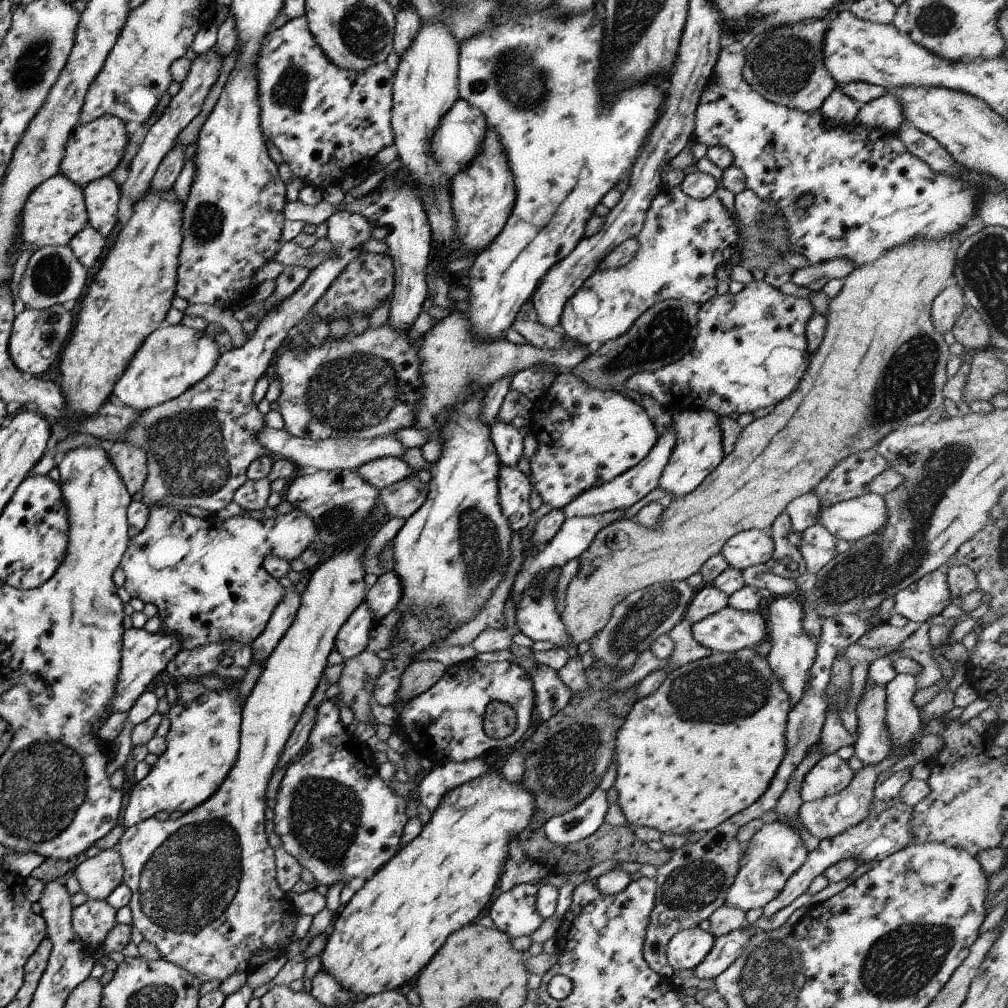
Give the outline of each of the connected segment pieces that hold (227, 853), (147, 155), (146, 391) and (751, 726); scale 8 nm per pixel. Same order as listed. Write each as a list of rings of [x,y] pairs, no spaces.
[[[364,538],[361,540],[362,546],[359,546],[359,542],[357,541],[354,545],[338,548],[334,556],[324,563],[319,563],[308,573],[308,584],[305,591],[301,594],[302,600],[294,622],[292,622],[292,626],[288,628],[286,634],[280,639],[280,642],[278,642],[276,648],[274,648],[272,654],[266,660],[261,675],[257,678],[250,695],[247,696],[242,706],[238,758],[232,770],[228,773],[226,780],[222,782],[222,786],[219,786],[218,790],[206,802],[203,802],[200,806],[194,808],[194,810],[184,813],[177,820],[168,819],[166,821],[160,821],[155,817],[150,817],[144,820],[144,822],[139,822],[137,825],[125,828],[124,834],[122,834],[116,846],[116,850],[122,856],[122,866],[124,866],[123,882],[131,890],[131,899],[127,905],[130,907],[133,916],[132,926],[136,926],[144,940],[156,946],[162,959],[174,963],[176,966],[180,966],[182,970],[190,972],[192,976],[196,976],[202,982],[218,980],[218,982],[222,983],[226,978],[229,978],[236,972],[244,971],[249,973],[250,970],[254,971],[255,968],[268,962],[268,960],[285,955],[287,946],[292,942],[292,936],[294,936],[294,931],[296,930],[295,924],[298,912],[292,904],[289,893],[282,890],[277,881],[277,864],[275,862],[274,848],[268,843],[268,836],[266,835],[266,821],[270,816],[270,811],[266,804],[266,790],[268,790],[268,782],[270,782],[274,768],[276,768],[276,762],[280,762],[280,754],[282,754],[282,750],[284,750],[284,746],[286,746],[292,730],[298,724],[300,716],[302,716],[306,705],[310,702],[312,696],[314,696],[315,690],[318,688],[320,680],[322,680],[324,669],[327,667],[326,658],[333,650],[334,642],[337,641],[341,626],[350,618],[354,610],[366,600],[368,586],[364,582],[366,576],[364,554],[370,542],[372,542],[372,539]]]
[[[214,46],[206,53],[197,54],[192,60],[186,79],[180,84],[179,92],[172,97],[169,105],[161,109],[161,117],[149,128],[138,153],[128,165],[128,177],[122,186],[122,194],[129,197],[133,203],[148,194],[160,162],[164,160],[166,153],[174,148],[178,134],[200,113],[206,96],[219,78],[223,60],[224,58],[214,50]]]
[[[181,323],[161,325],[146,338],[138,352],[134,354],[134,358],[131,358],[126,372],[116,382],[112,394],[122,404],[134,410],[144,411],[158,406],[180,396],[190,386],[206,378],[206,374],[214,370],[220,354],[218,344],[203,331],[188,328]]]
[[[754,647],[743,648],[733,653],[719,652],[673,669],[667,674],[666,680],[658,686],[658,690],[635,701],[634,706],[626,715],[624,724],[617,732],[615,746],[617,774],[613,786],[618,792],[617,803],[622,809],[627,824],[654,828],[662,834],[684,834],[687,836],[700,827],[704,831],[716,828],[725,820],[752,806],[768,790],[783,756],[786,756],[786,722],[791,708],[790,696],[782,690],[778,678],[774,678],[774,672],[770,668],[768,659],[756,652]]]

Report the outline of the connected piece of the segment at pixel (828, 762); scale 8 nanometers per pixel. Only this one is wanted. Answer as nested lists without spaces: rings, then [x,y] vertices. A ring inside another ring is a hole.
[[[836,753],[823,756],[806,773],[800,798],[805,803],[836,794],[852,782],[855,772],[848,765],[848,761]]]

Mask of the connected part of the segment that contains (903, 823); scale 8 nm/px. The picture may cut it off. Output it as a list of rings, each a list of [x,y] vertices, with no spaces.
[[[903,769],[892,774],[886,781],[882,782],[874,789],[874,798],[870,804],[870,812],[866,820],[860,820],[856,825],[846,828],[844,832],[836,834],[832,838],[821,840],[818,848],[807,854],[806,862],[788,878],[784,888],[778,892],[768,904],[763,908],[763,915],[766,918],[774,916],[776,912],[792,904],[798,896],[808,890],[812,880],[820,876],[833,864],[841,860],[854,860],[857,866],[864,864],[875,864],[882,862],[891,854],[902,850],[905,846],[912,843],[914,834],[910,834],[910,818],[912,818],[912,807],[903,803],[900,798],[902,786],[911,779],[911,769]]]

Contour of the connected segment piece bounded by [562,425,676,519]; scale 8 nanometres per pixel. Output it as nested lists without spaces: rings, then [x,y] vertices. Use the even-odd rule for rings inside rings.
[[[670,425],[668,432],[659,436],[658,442],[644,460],[641,460],[634,468],[630,468],[624,474],[613,478],[610,482],[578,494],[570,504],[562,508],[564,516],[566,516],[566,519],[596,516],[604,514],[604,512],[612,512],[612,510],[627,509],[636,504],[646,494],[649,494],[654,488],[658,487],[658,481],[660,480],[660,476],[662,476],[663,468],[666,466],[672,450],[674,450],[674,446],[676,446],[676,430],[674,430],[674,426]]]

